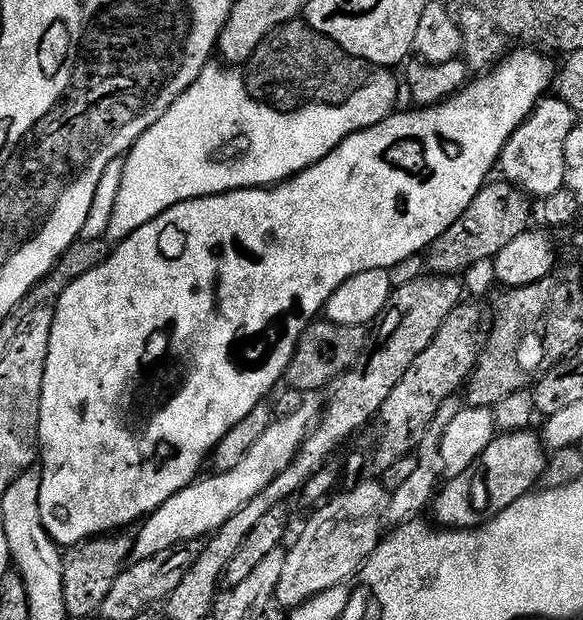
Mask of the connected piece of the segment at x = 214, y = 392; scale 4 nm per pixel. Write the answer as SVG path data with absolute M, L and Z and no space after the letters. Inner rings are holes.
M533 48L521 49L525 50L502 57L496 66L466 82L458 94L452 94L438 106L402 109L371 128L356 130L330 154L323 156L323 160L308 166L294 178L268 188L232 190L226 194L212 194L175 204L155 220L143 224L143 228L131 236L116 243L106 262L79 276L79 280L72 282L61 293L53 310L51 348L43 378L39 420L39 508L43 512L43 524L58 546L72 548L90 538L124 531L121 530L124 526L132 522L140 523L167 504L171 496L197 481L202 473L201 465L217 449L219 440L223 440L223 436L227 436L227 432L231 432L243 416L249 415L251 408L266 401L277 382L279 386L296 354L301 334L324 311L327 300L331 300L339 284L351 280L351 276L359 276L359 272L390 271L395 264L407 260L412 254L428 251L433 241L447 232L451 224L463 216L463 212L467 212L471 200L475 200L475 196L479 196L486 186L490 177L488 174L500 163L501 149L509 137L521 127L538 102L550 93L555 82L555 66L545 59L548 57L544 53Z

